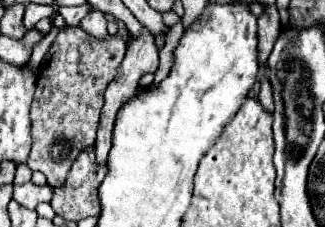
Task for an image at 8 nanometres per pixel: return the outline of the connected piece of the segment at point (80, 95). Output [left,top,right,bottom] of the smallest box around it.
[27,26,125,186]

